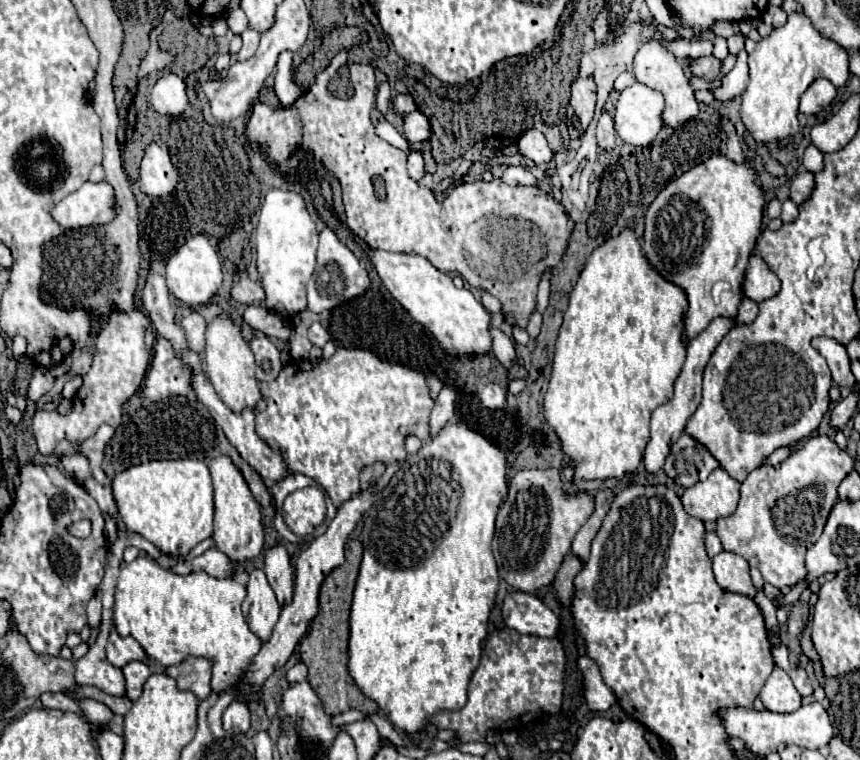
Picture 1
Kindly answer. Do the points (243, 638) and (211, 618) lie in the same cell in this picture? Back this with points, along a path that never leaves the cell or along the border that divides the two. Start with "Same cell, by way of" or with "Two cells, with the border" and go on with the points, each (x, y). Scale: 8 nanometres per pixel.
Same cell, by way of (230, 624)

